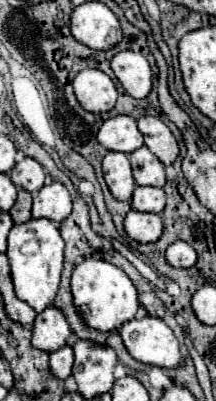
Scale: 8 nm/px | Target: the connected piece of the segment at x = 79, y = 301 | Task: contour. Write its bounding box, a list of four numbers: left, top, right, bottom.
[71,259,139,331]

